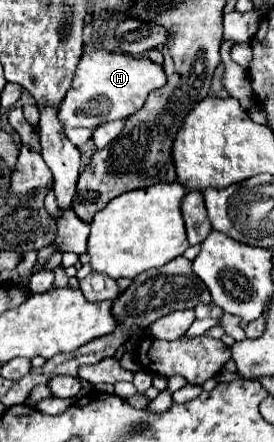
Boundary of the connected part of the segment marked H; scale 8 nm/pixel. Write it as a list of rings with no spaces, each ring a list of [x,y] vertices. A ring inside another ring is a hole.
[[[103,49],[83,53],[71,89],[67,91],[63,103],[59,105],[59,119],[65,127],[69,141],[79,147],[91,139],[93,129],[103,123],[127,119],[131,113],[137,113],[147,95],[165,85],[163,65],[157,65],[143,57],[115,55]]]

